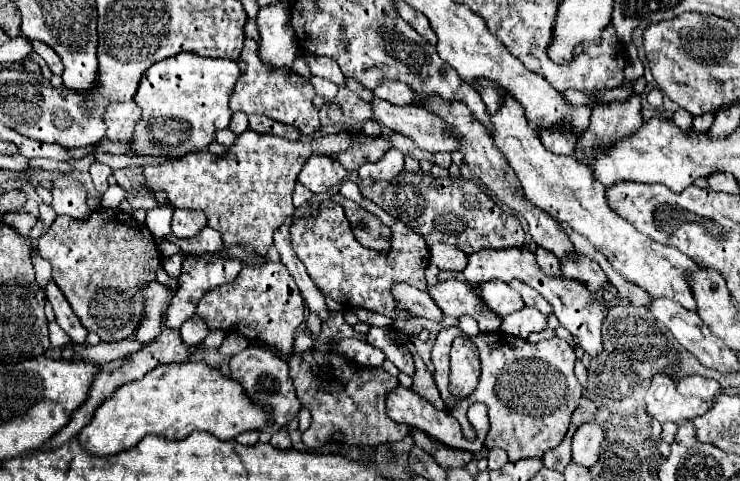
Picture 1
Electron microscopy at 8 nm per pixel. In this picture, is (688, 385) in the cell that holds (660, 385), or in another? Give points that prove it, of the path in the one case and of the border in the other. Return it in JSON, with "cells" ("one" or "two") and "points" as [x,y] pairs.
{"cells":"two","points":[[675,380],[677,392],[681,394],[681,396],[697,397],[702,398],[703,400],[716,399]]}

